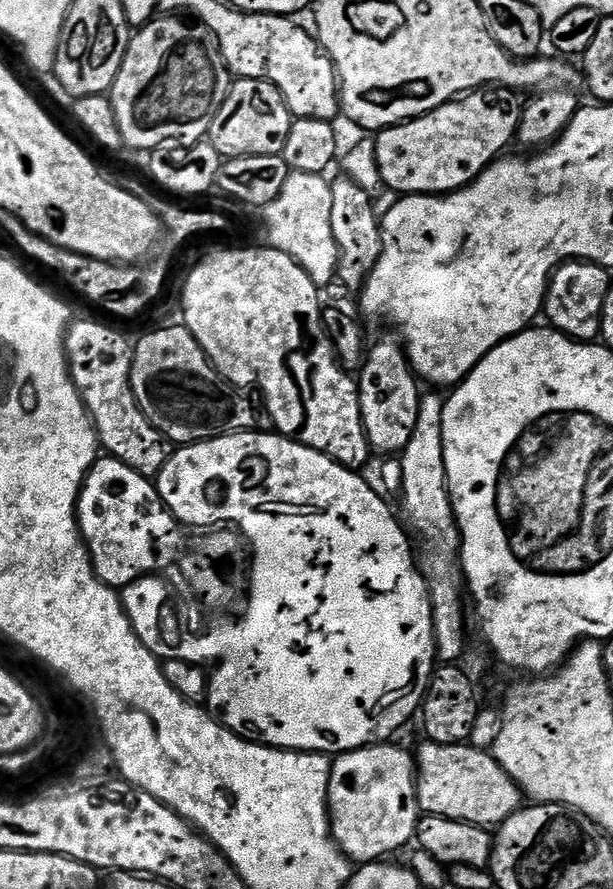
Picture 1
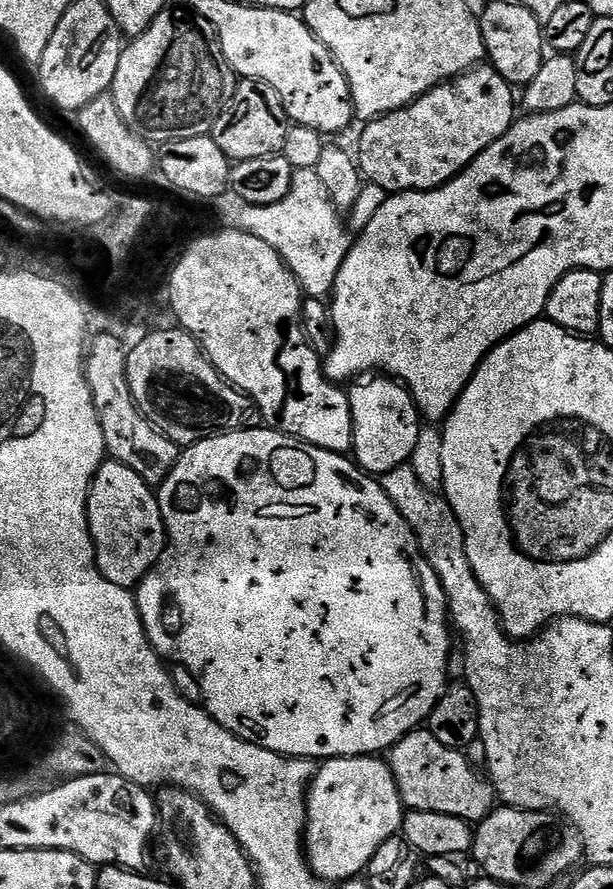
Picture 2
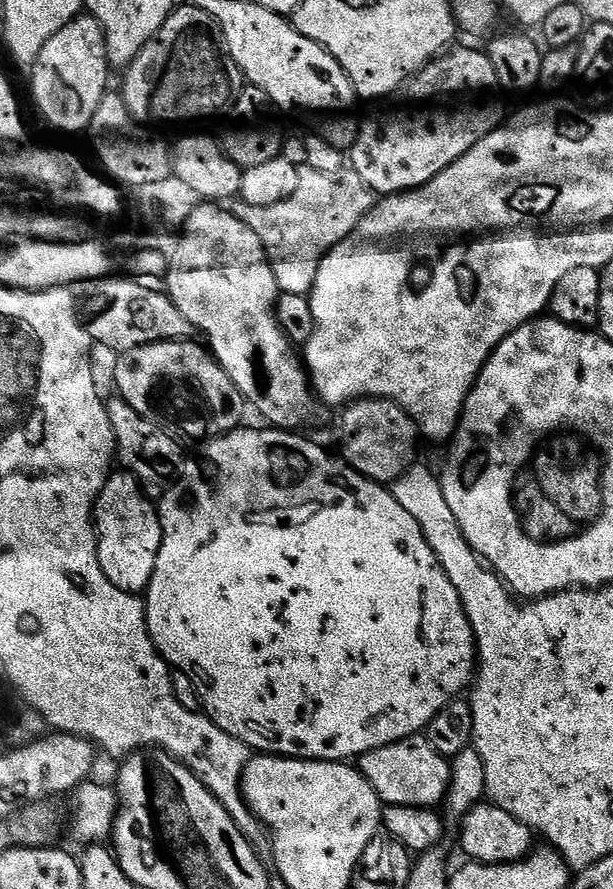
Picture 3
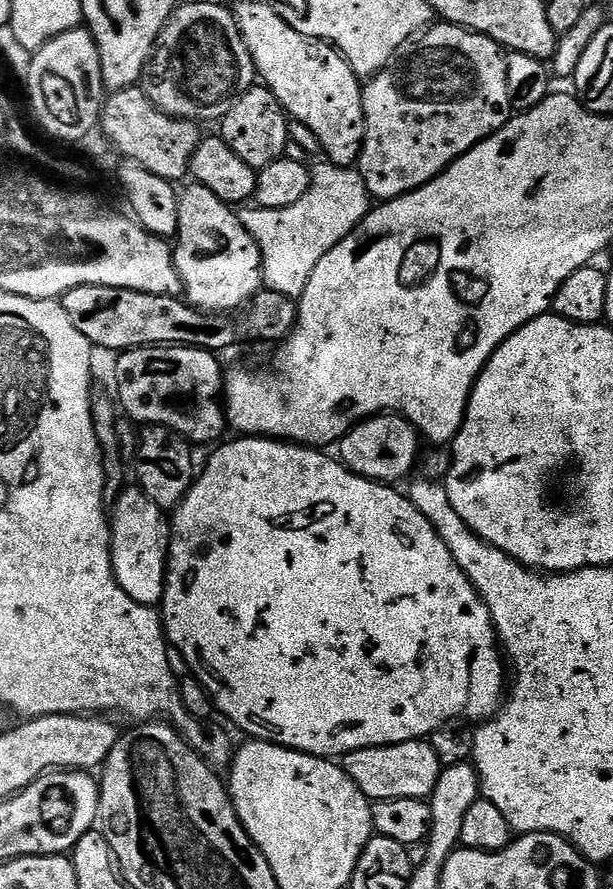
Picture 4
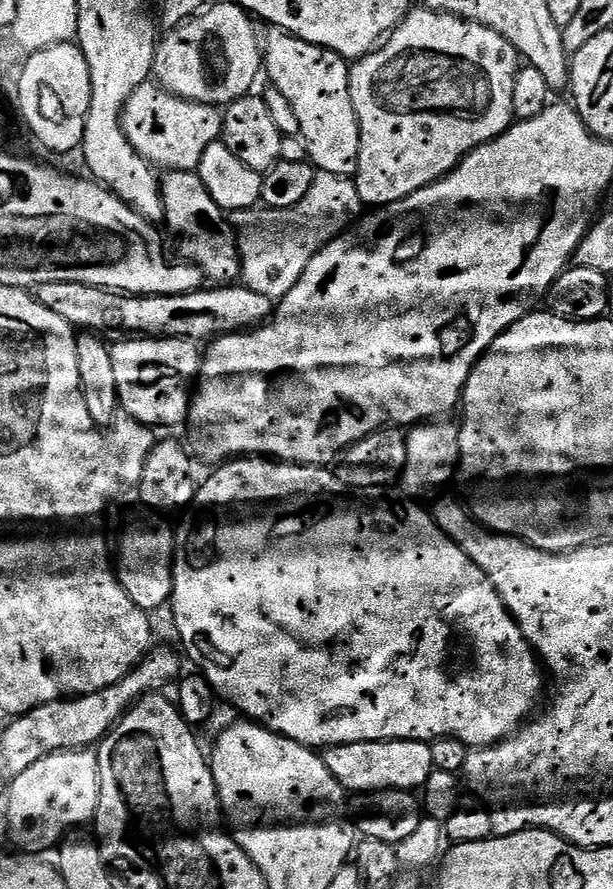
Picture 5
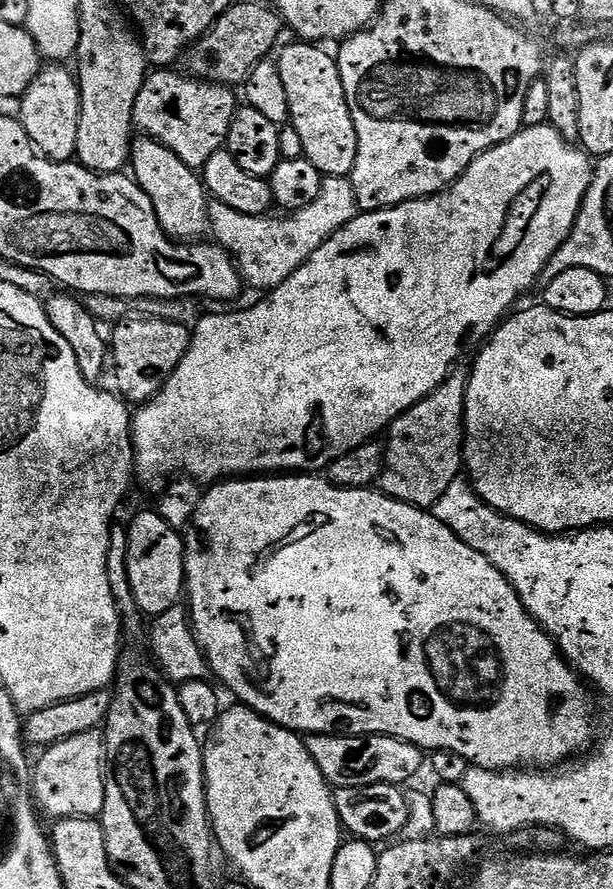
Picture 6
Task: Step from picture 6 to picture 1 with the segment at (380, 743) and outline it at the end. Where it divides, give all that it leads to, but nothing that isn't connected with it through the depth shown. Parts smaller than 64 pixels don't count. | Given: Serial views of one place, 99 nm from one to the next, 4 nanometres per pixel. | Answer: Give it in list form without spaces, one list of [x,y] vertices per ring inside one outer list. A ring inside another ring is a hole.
[[[424,742],[420,749],[415,749],[414,759],[418,769],[416,793],[421,813],[495,830],[522,806],[520,787],[513,782],[510,774],[506,774],[506,770],[502,770],[491,751],[483,747],[468,742]]]

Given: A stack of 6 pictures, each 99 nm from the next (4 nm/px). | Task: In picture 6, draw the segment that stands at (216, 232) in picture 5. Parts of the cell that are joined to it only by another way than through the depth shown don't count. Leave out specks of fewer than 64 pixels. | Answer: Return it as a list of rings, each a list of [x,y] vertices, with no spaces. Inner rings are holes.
[[[137,135],[130,153],[130,175],[136,185],[150,198],[154,214],[167,236],[177,242],[192,242],[209,231],[208,206],[210,197],[197,169],[186,166],[178,154],[162,146],[151,136]]]

